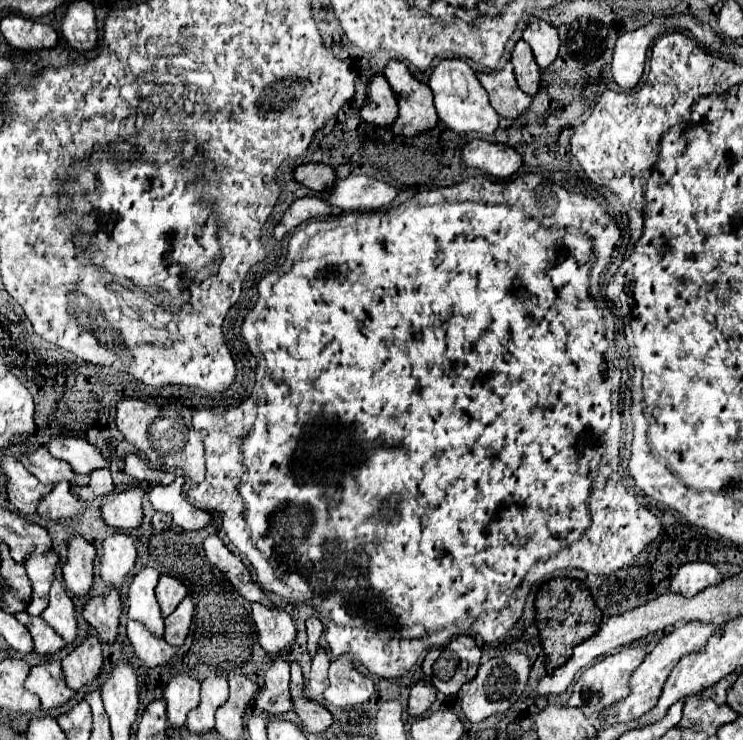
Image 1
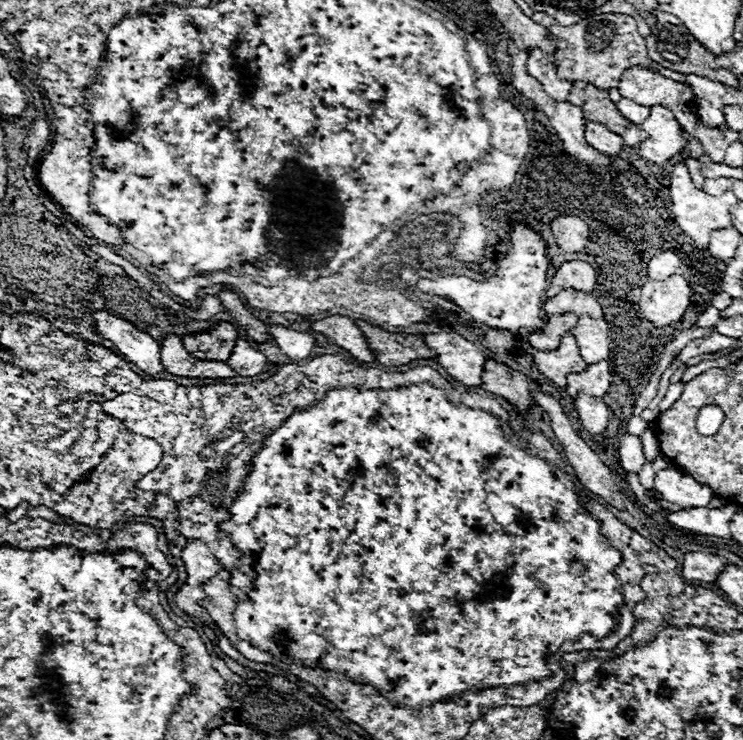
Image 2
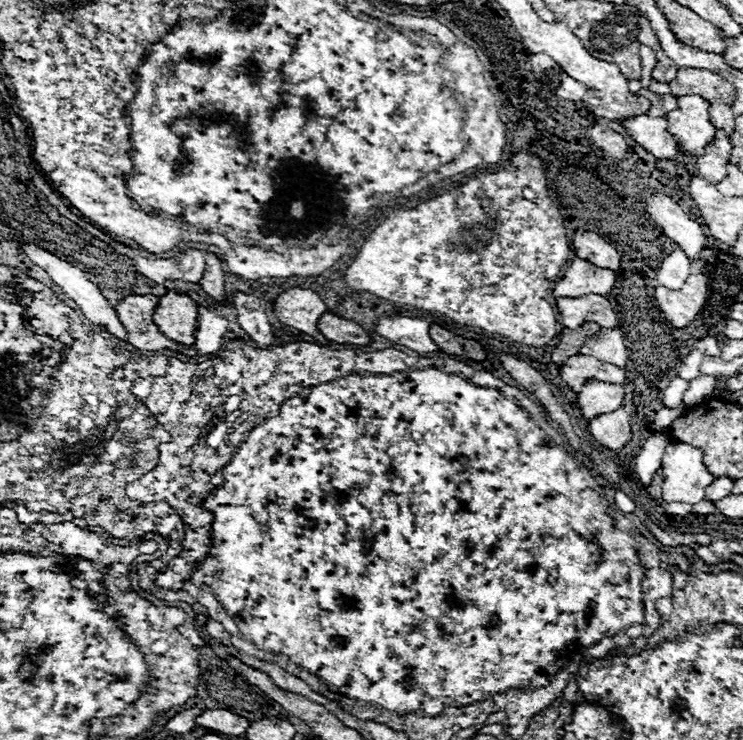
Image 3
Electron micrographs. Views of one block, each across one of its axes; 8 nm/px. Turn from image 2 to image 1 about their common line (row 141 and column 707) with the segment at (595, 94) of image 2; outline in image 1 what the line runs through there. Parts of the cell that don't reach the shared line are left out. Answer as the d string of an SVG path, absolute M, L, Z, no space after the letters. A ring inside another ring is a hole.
M686 622L686 624L680 624L680 626L674 626L674 630L670 634L666 634L654 648L652 652L648 652L648 656L644 658L644 662L634 670L632 678L630 678L630 694L616 702L610 712L608 712L608 722L610 724L616 724L616 722L632 722L636 720L638 716L642 716L644 712L648 712L658 696L660 696L660 690L670 674L670 670L678 664L680 658L692 654L692 652L700 652L704 648L704 644L708 644L708 638L714 636L716 632L720 632L722 626L714 626L714 624L704 624L704 622Z

